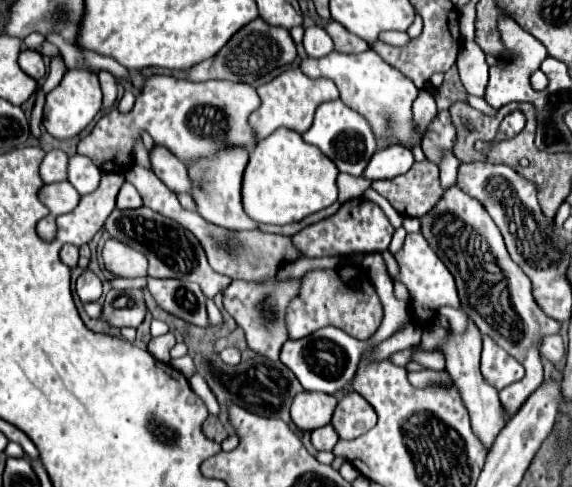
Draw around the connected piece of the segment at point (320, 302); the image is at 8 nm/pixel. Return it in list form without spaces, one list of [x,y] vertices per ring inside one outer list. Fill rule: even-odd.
[[[343,265],[339,269],[325,269],[325,271],[309,271],[303,277],[301,293],[291,301],[291,309],[287,309],[287,327],[289,327],[291,339],[301,339],[301,337],[315,333],[317,329],[333,325],[333,327],[349,333],[351,337],[363,341],[363,339],[369,339],[369,335],[373,335],[377,331],[381,319],[383,319],[381,301],[367,277],[367,271],[359,265]]]

